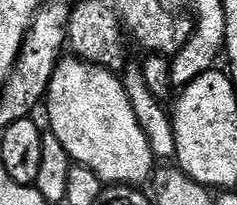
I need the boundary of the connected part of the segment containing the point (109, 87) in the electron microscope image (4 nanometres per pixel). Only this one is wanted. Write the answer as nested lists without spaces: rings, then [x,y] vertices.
[[[75,57],[61,58],[54,69],[54,77],[48,86],[46,108],[48,119],[52,122],[51,134],[62,141],[66,153],[70,153],[73,164],[94,169],[105,185],[127,185],[139,188],[153,178],[154,168],[158,160],[150,149],[150,141],[146,133],[142,133],[142,125],[138,125],[138,117],[134,117],[134,109],[130,105],[130,97],[124,88],[123,78],[113,71],[87,63]]]

